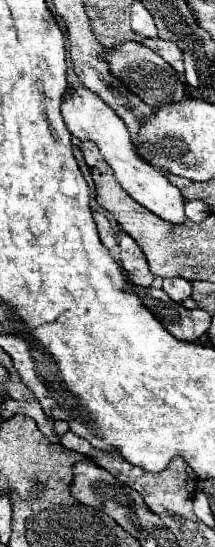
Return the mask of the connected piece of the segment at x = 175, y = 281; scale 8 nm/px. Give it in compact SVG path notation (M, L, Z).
M164 278L162 280L162 290L178 304L182 304L186 298L192 294L192 284L182 278Z

